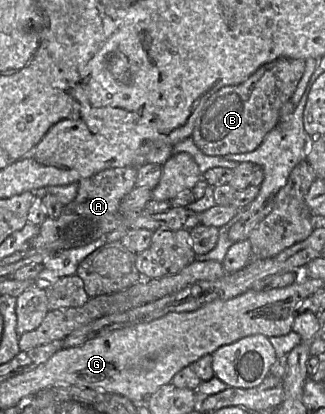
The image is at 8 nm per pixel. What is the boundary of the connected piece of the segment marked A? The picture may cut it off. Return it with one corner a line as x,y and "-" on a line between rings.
133,166
110,168
82,179
79,182
76,198
65,205
58,218
47,217
40,225
37,236
29,242
29,248
43,251
64,251
85,246
92,241
106,235
120,227
137,229
144,228
151,231
158,229
188,230
201,224
201,213
186,207
171,207
158,214
141,212
122,213
121,200
136,187
138,168

